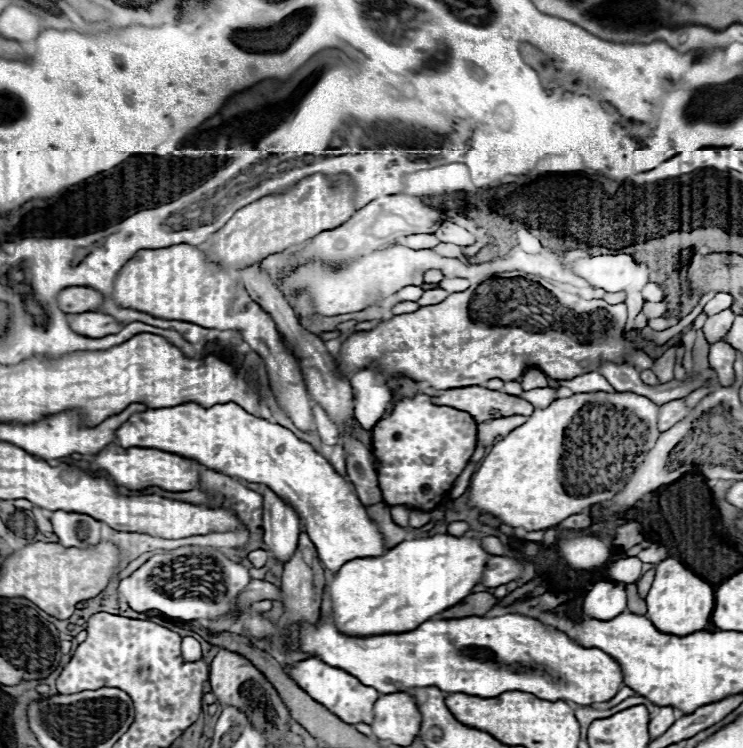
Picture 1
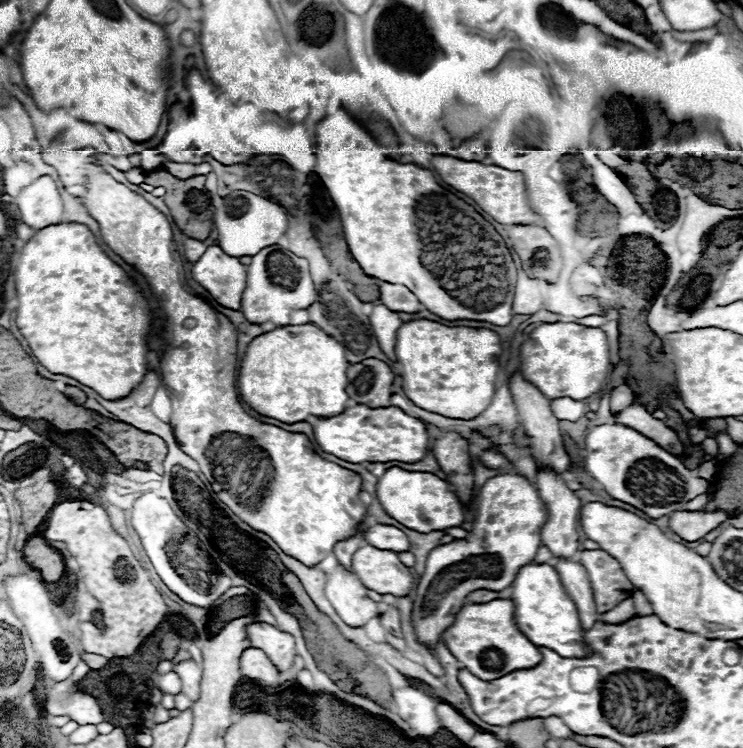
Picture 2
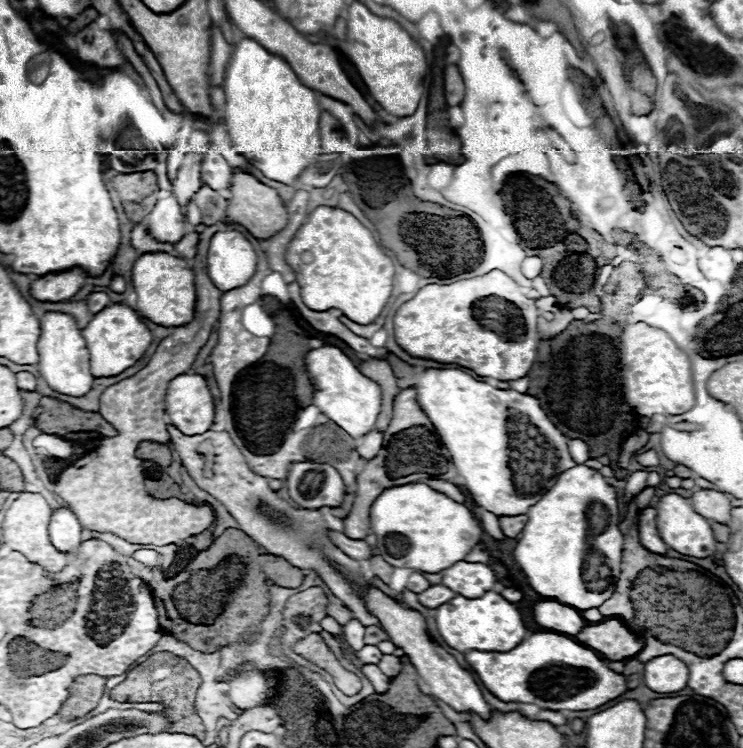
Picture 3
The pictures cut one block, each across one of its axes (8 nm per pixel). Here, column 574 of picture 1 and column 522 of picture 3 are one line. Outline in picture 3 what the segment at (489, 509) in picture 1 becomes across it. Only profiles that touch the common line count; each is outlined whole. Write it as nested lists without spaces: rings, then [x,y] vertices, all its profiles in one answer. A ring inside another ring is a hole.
[[[426,368],[424,374],[412,386],[416,388],[418,394],[416,400],[420,408],[424,410],[436,434],[440,436],[442,444],[446,446],[452,464],[456,466],[458,474],[464,480],[466,490],[470,492],[476,504],[480,504],[482,508],[486,508],[496,516],[526,514],[528,508],[534,506],[548,491],[546,488],[541,488],[531,493],[527,492],[527,495],[514,492],[512,472],[508,464],[512,446],[506,444],[506,430],[504,430],[506,418],[512,418],[514,414],[528,416],[530,424],[542,428],[542,434],[548,438],[548,442],[554,442],[554,448],[560,450],[562,458],[570,458],[566,446],[568,438],[548,420],[548,416],[540,408],[540,402],[530,394],[492,388],[484,382],[476,382],[472,376],[460,370],[438,370],[438,368]]]

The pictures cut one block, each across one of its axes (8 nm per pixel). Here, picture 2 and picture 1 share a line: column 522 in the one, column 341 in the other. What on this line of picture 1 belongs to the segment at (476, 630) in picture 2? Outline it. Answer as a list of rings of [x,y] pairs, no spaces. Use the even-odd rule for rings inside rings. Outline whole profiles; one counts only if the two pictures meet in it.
[[[522,614],[428,620],[410,632],[366,638],[340,634],[332,618],[328,618],[316,626],[302,624],[300,628],[290,628],[290,636],[300,650],[322,658],[334,668],[346,670],[380,694],[436,686],[444,692],[496,698],[502,692],[520,690],[548,702],[570,700],[590,706],[612,700],[622,684],[620,666],[606,652],[584,648],[564,632]]]

